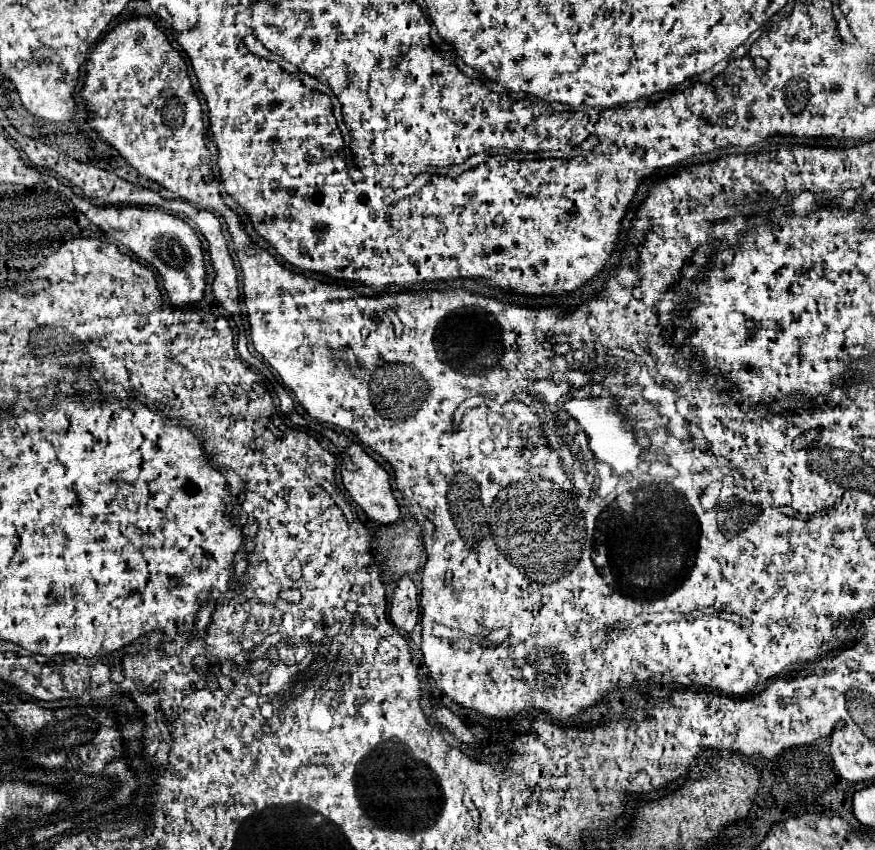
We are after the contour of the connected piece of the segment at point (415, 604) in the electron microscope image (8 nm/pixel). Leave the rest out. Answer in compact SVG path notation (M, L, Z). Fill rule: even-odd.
M403 577L393 593L389 617L399 631L411 631L419 619L419 601L417 601L417 587L409 577Z

